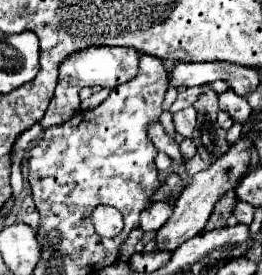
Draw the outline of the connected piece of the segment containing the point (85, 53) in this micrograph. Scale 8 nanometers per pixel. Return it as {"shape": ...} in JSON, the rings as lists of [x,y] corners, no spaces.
{"shape":[[[90,46],[88,50],[80,50],[66,58],[60,66],[58,74],[58,86],[54,92],[54,98],[48,106],[46,116],[42,118],[42,128],[50,128],[56,124],[66,122],[70,116],[74,116],[80,110],[80,98],[78,92],[84,86],[100,86],[100,88],[114,88],[138,74],[138,52],[130,48],[106,48],[106,46]]]}

